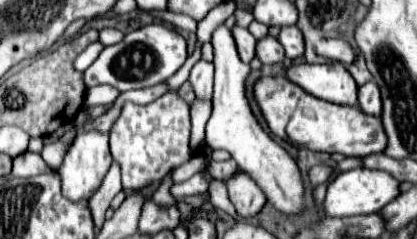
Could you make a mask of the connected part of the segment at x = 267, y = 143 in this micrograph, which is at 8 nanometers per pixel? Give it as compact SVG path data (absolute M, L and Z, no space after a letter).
M221 23L213 33L213 49L215 49L215 91L213 91L213 113L207 123L207 135L205 143L211 149L225 149L231 153L231 157L237 161L239 169L251 175L257 185L267 195L267 201L273 203L275 209L295 215L301 211L303 205L303 181L297 169L297 163L293 157L279 147L259 125L257 117L253 115L253 109L247 99L247 77L249 77L249 65L245 65L239 59L235 39L229 27Z

